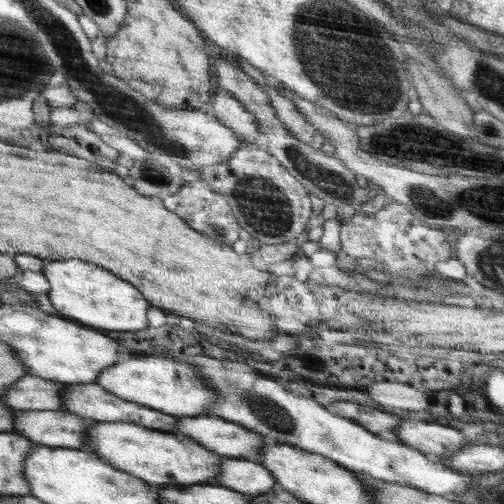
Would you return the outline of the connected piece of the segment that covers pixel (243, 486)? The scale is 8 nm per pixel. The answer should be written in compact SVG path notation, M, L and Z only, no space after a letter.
M226 458L220 468L221 474L214 484L230 487L245 495L258 495L277 490L278 483L270 470L253 458Z

